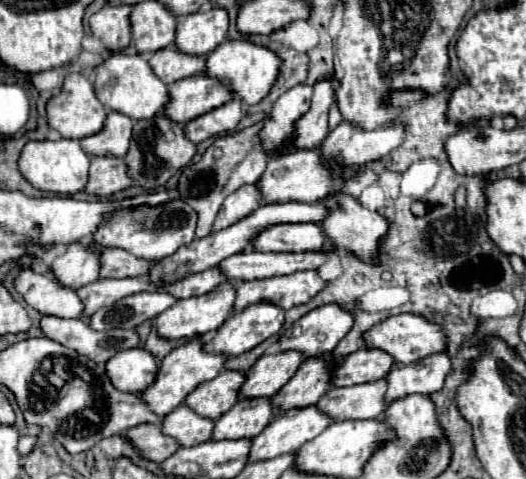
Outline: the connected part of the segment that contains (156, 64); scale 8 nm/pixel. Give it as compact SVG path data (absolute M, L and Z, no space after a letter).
M167 46L163 50L157 50L149 60L153 72L165 80L165 84L171 84L175 80L201 74L205 70L205 58L203 56L191 56L185 52L179 52L175 46Z

